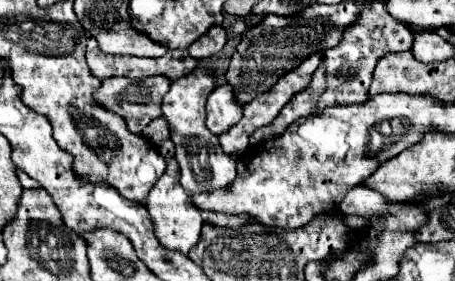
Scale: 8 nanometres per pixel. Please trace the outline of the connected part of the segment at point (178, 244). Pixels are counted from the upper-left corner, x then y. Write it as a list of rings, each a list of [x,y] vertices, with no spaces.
[[[172,158],[168,160],[168,168],[164,176],[158,178],[158,182],[152,186],[152,190],[146,196],[144,206],[148,208],[148,214],[154,222],[156,238],[162,242],[162,246],[170,250],[180,250],[182,254],[188,254],[188,250],[200,240],[200,228],[202,228],[202,216],[196,206],[192,206],[190,194],[182,190],[180,186],[180,174],[178,174],[178,162]]]

